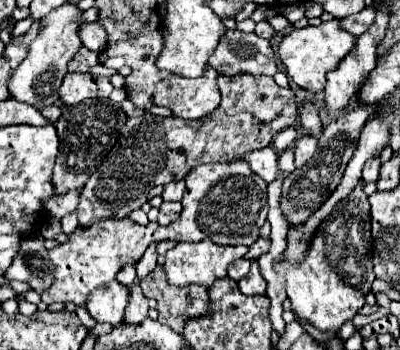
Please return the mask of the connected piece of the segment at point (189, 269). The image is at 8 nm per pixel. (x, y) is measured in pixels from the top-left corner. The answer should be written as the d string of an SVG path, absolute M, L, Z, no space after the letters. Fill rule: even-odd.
M203 240L195 244L179 242L173 250L165 254L163 270L165 270L165 280L171 286L187 286L187 284L201 284L209 288L215 280L227 276L227 268L231 262L237 258L243 258L249 252L247 246L225 246L225 244L215 244L213 240Z

